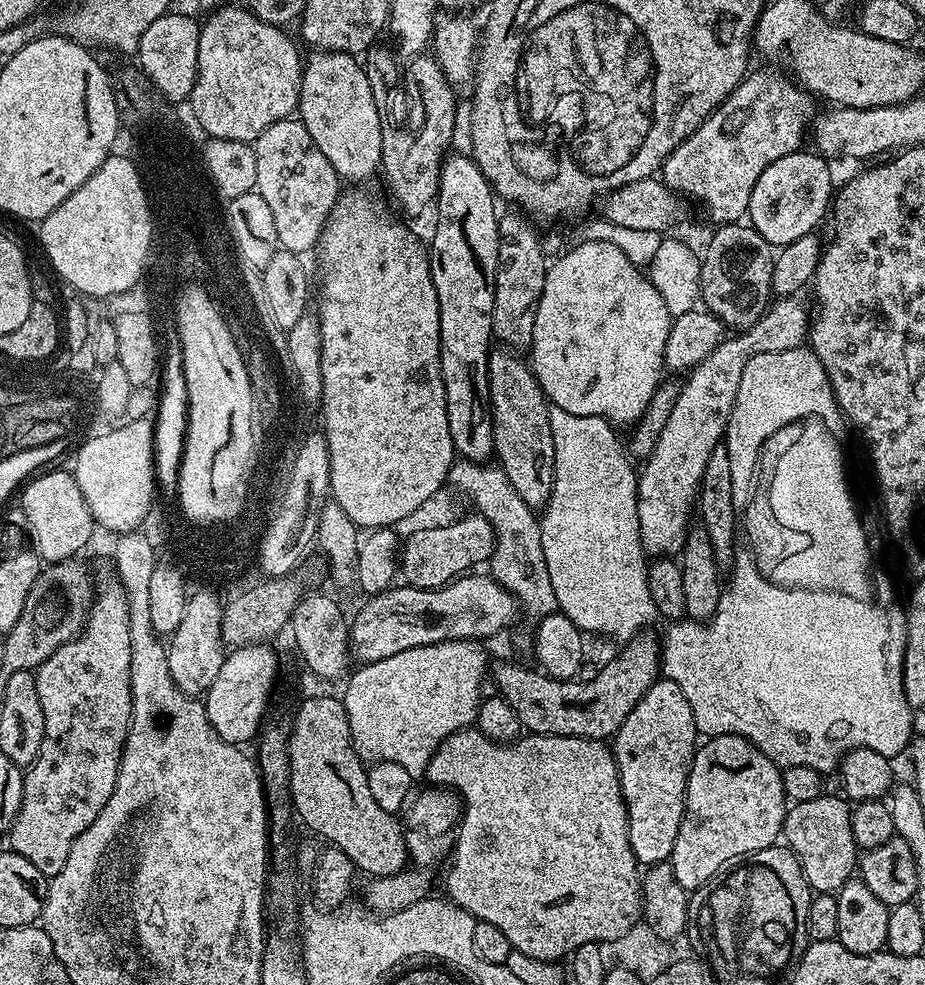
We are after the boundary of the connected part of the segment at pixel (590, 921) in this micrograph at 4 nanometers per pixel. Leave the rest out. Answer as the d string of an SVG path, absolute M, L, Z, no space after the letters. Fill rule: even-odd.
M465 726L440 744L426 769L427 783L443 786L459 793L463 801L463 817L458 825L460 837L456 840L456 849L452 852L452 869L444 880L447 899L466 910L481 925L489 924L497 928L508 939L508 948L521 952L524 956L539 960L563 961L569 954L583 944L597 942L615 942L622 939L642 920L642 897L640 894L641 869L636 863L634 850L630 850L628 837L628 811L624 805L624 795L620 785L620 768L612 749L605 741L574 738L573 736L521 735L515 743L497 744L484 737L475 727Z

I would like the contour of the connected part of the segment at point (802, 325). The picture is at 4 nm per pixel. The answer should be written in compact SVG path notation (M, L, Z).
M796 296L773 299L752 326L721 340L714 350L710 350L710 354L706 354L706 358L702 358L702 362L698 362L687 373L688 381L680 384L678 402L674 402L674 410L666 422L666 430L662 430L662 435L658 437L658 446L654 446L652 453L643 461L644 469L639 469L636 481L640 544L649 557L672 558L683 553L684 539L690 531L688 519L694 516L702 474L706 470L710 454L721 447L724 431L728 429L728 419L734 410L734 398L738 398L738 385L742 383L742 370L746 370L746 362L750 362L750 358L758 354L778 354L782 350L799 348L807 341L809 331L809 305L807 308Z

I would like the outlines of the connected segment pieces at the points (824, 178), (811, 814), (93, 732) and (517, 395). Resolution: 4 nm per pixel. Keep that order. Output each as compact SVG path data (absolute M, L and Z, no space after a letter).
M801 150L778 158L778 162L770 162L762 170L758 182L754 182L754 194L750 194L747 219L768 244L783 246L819 229L820 219L829 215L834 200L832 172L827 163L823 155Z
M823 795L810 802L792 804L784 814L782 836L798 858L813 893L835 894L847 880L853 879L858 849L852 829L852 808L847 799Z
M119 583L108 584L95 593L88 610L84 630L66 646L54 650L46 662L35 669L38 702L42 702L44 741L38 758L27 769L24 793L15 822L8 831L9 847L24 856L46 878L58 874L66 864L70 846L98 818L102 806L114 794L114 782L120 769L120 755L128 737L132 713L130 690L130 618L128 595Z
M500 350L504 352L489 351L488 353L488 406L492 413L492 446L494 449L495 459L498 461L498 467L506 474L506 478L510 482L510 486L514 486L514 490L518 490L518 494L522 494L522 502L526 502L534 510L543 509L547 504L550 494L552 493L552 483L554 482L554 438L550 430L550 414L548 413L548 405L550 403L540 384L536 380L536 376L532 373L531 367L527 363L524 364L519 360L517 353L512 350Z

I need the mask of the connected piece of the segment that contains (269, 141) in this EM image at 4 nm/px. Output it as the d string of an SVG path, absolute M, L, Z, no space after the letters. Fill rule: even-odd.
M298 118L274 122L254 142L258 178L254 191L262 194L274 214L279 247L286 252L305 254L317 247L328 216L342 195L342 181L334 166L314 146L310 130ZM341 187L341 188L340 188Z

